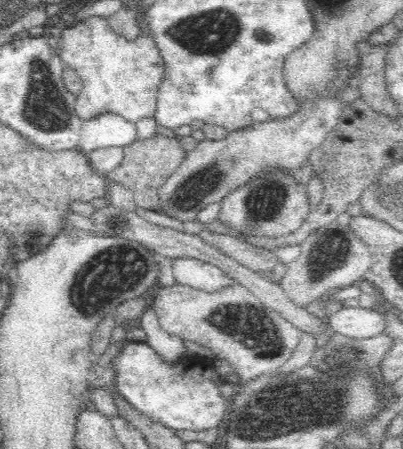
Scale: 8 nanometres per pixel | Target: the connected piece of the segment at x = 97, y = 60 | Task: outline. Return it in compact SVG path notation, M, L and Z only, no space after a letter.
M81 16L75 24L61 30L55 52L83 80L83 92L77 96L77 116L83 122L101 114L117 114L131 124L137 124L141 118L155 118L165 64L147 24L145 28L145 34L141 30L137 40L127 40L111 28L107 18Z

